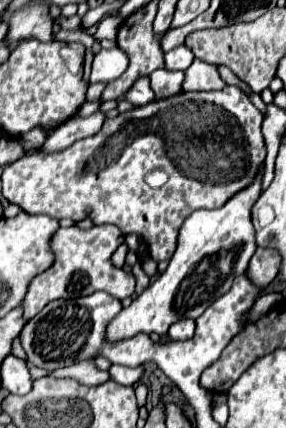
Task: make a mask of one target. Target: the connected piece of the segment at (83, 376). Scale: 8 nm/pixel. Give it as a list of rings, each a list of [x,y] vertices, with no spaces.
[[[86,360],[82,364],[72,364],[66,368],[58,368],[58,370],[50,372],[50,376],[52,378],[72,378],[72,380],[86,384],[86,386],[96,386],[96,384],[102,384],[110,378],[108,372],[98,370],[92,360]]]

